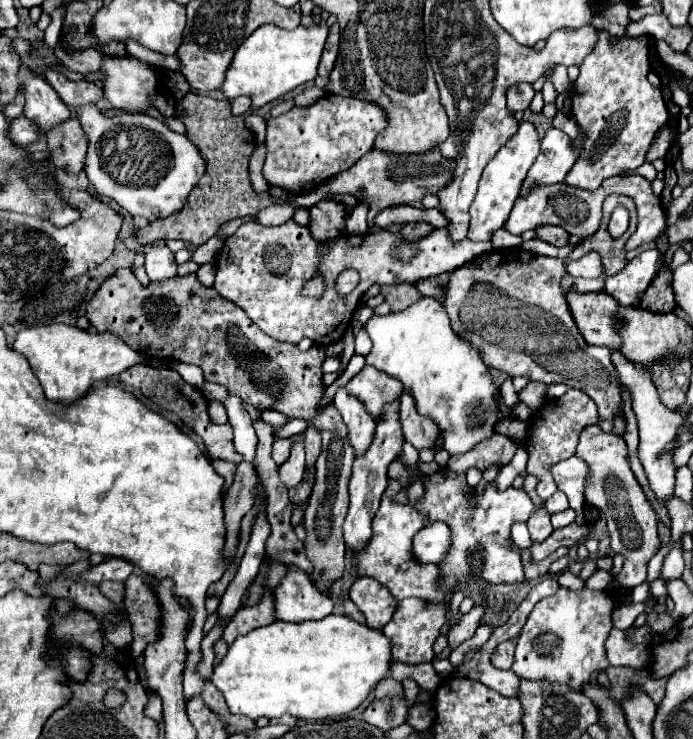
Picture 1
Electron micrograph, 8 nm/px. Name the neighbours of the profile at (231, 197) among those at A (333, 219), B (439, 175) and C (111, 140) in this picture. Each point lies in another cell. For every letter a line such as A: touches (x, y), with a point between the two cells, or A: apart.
A: apart
B: touches (263, 208)
C: touches (192, 189)

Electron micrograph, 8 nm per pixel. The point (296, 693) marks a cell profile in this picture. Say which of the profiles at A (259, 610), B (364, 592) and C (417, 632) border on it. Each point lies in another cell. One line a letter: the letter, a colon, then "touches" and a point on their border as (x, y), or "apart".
A: touches (251, 629)
B: touches (372, 627)
C: touches (390, 641)

